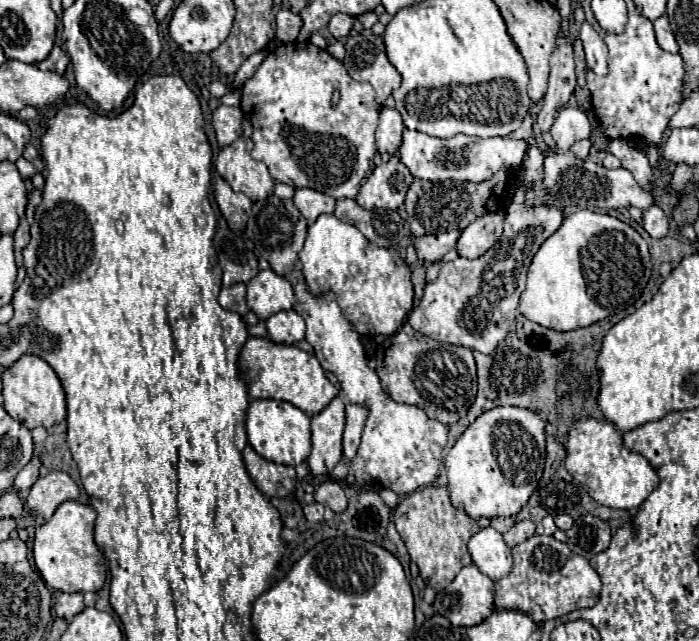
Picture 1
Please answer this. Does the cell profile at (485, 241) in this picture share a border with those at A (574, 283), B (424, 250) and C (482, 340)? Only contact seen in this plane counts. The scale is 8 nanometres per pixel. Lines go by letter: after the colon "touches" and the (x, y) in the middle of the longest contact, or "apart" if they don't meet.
A: apart
B: touches (458, 238)
C: touches (492, 246)

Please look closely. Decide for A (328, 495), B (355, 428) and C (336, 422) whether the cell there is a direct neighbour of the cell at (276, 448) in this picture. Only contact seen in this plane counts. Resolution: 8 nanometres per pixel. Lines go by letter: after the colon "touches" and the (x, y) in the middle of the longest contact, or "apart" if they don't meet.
A: apart
B: apart
C: touches (310, 440)

